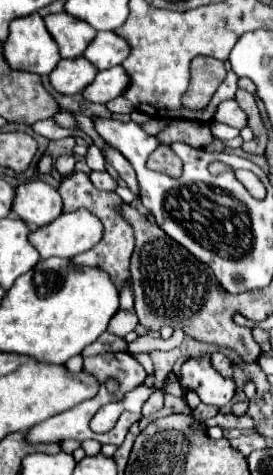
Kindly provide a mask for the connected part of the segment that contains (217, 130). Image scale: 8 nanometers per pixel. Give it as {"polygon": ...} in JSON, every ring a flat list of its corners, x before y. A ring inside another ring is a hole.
{"polygon":[[210,122,210,132,218,140,232,140,240,134,240,130,236,130,232,126,226,126,226,124,220,124,220,122]]}

